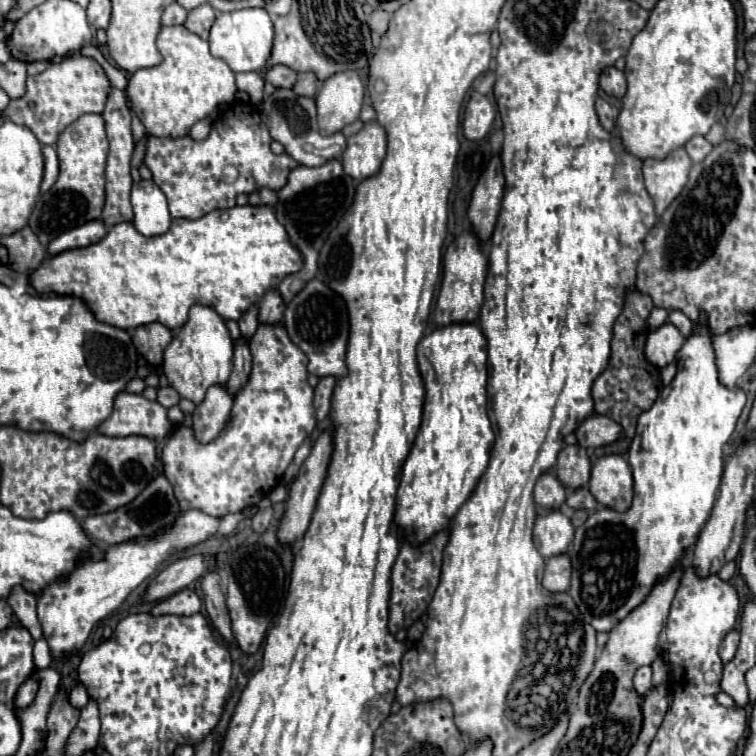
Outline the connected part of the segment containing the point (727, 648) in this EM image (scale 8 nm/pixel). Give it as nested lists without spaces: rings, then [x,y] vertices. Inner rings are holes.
[[[729,631],[727,637],[723,639],[721,647],[719,647],[719,657],[721,657],[723,663],[729,663],[735,657],[737,645],[739,645],[739,633],[737,631]]]

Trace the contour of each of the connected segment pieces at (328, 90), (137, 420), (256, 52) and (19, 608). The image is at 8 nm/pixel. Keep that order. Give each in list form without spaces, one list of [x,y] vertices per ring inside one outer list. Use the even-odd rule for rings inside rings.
[[[355,71],[335,73],[317,95],[317,119],[323,135],[333,135],[359,119],[365,87]]]
[[[121,391],[115,397],[113,413],[97,427],[97,431],[109,437],[145,435],[159,443],[169,435],[171,423],[167,419],[167,409],[157,401]]]
[[[241,9],[233,13],[221,13],[211,27],[209,45],[213,57],[223,59],[233,69],[233,73],[261,71],[267,65],[273,47],[271,17],[269,13],[265,13],[265,9]]]
[[[15,585],[13,591],[7,597],[7,603],[11,605],[13,613],[17,615],[17,619],[23,623],[25,629],[29,629],[33,639],[39,639],[41,633],[41,625],[37,621],[37,597],[31,591],[25,591],[21,585]]]

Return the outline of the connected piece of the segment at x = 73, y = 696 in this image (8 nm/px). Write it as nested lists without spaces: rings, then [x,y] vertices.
[[[77,685],[73,687],[73,691],[69,693],[69,703],[75,707],[75,709],[83,709],[87,705],[87,691],[83,685]]]

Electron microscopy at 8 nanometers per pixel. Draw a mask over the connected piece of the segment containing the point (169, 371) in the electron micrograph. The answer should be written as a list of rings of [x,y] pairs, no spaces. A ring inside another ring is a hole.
[[[193,305],[189,309],[187,323],[175,333],[173,341],[165,349],[163,373],[169,385],[185,399],[199,405],[211,385],[225,385],[233,369],[233,345],[225,321],[205,305]]]

